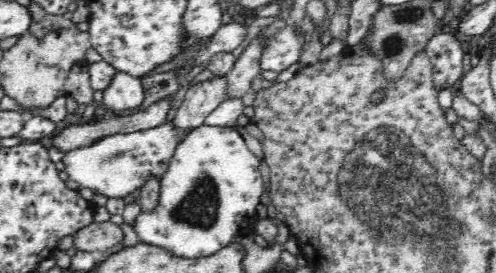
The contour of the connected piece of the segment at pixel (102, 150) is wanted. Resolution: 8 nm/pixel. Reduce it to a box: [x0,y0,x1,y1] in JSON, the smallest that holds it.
[62,122,189,200]

